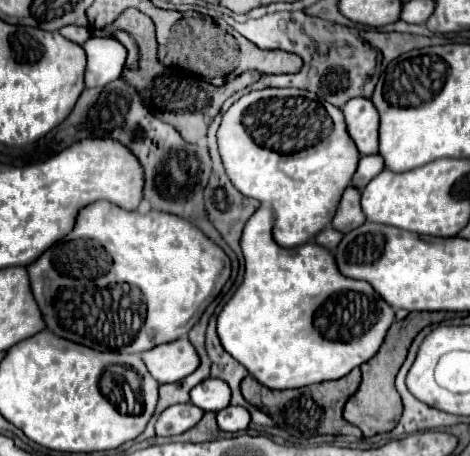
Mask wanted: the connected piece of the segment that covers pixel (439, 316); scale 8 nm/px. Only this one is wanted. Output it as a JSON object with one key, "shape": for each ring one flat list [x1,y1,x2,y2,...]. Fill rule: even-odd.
{"shape":[[410,312,404,320,394,322,390,326,390,330,386,334,386,340,380,346,378,354,360,366,360,370,362,370,362,384,350,396,350,400,344,404,344,418,350,424,358,426,364,432,366,438,374,436,374,434,380,434,380,432,390,432,392,428,396,428,398,418,402,414,402,400,400,400,400,394,396,392,394,378,396,378,400,366,406,360,406,354,408,354,408,348,410,348,414,336,424,326,434,324,434,322,442,322,442,320,444,320,444,312]]}

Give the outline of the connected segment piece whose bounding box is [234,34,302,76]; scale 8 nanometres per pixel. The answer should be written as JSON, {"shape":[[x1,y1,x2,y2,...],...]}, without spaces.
{"shape":[[238,34,238,66,234,76,246,70,258,70,262,74,294,74,302,68,302,58,284,50,260,50,256,44]]}

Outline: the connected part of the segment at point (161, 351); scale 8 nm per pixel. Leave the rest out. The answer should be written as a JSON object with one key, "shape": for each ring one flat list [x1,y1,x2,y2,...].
{"shape":[[178,338,170,344,160,344,140,354,150,374,160,382,178,382,190,376,200,366,200,356,188,338]]}

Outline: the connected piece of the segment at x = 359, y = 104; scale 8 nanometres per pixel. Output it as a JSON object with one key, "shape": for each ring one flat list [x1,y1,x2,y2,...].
{"shape":[[354,98,342,108,348,134,360,154,378,154,378,110,368,98]]}

